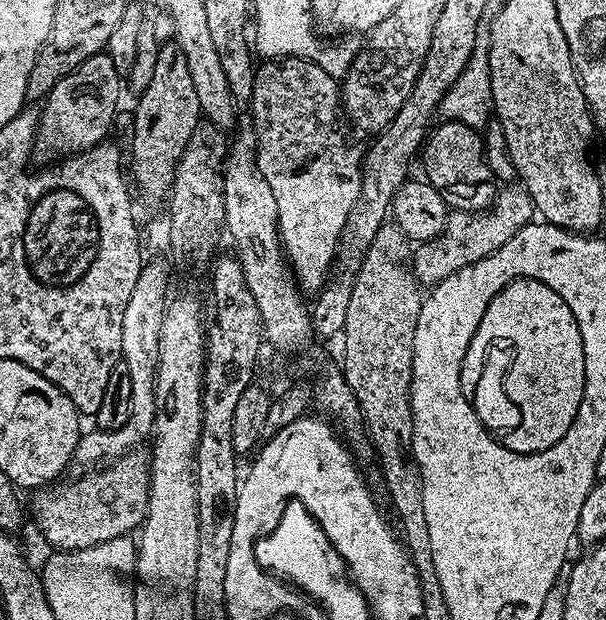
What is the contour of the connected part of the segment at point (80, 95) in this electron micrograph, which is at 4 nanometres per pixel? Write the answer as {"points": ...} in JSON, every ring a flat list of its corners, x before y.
{"points":[[102,51,91,59,79,63,79,67,73,73,67,74,44,98,43,106,39,113,39,128,37,130,35,145,38,150,46,149,56,155,76,155,84,150,91,149,95,145,102,144,113,125,113,116,117,113,117,100,121,97,121,85,123,89,123,75,111,63,108,52]]}

